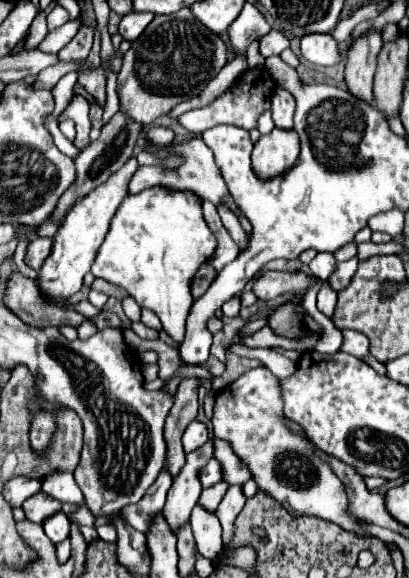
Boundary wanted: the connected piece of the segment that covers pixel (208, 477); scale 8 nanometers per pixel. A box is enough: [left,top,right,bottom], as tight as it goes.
[200,458,224,488]

